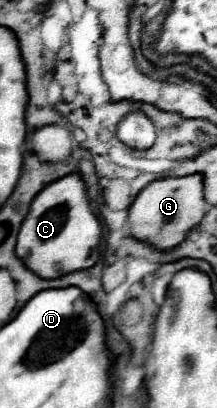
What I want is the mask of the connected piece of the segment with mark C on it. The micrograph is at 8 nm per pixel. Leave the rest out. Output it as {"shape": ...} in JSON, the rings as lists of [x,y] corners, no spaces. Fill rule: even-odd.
{"shape":[[[69,173],[49,183],[33,199],[17,237],[17,255],[23,257],[25,265],[33,273],[39,273],[39,277],[55,279],[71,271],[93,267],[99,259],[99,241],[101,223],[91,211],[85,181],[79,173]]]}

